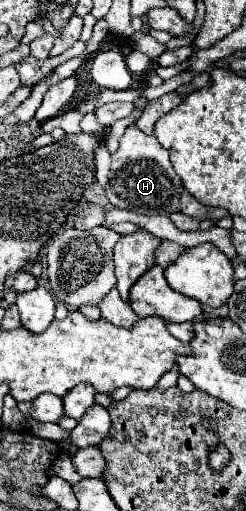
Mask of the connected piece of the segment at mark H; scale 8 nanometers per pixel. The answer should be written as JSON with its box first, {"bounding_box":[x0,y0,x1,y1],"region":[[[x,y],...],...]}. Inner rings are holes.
{"bounding_box":[103,123,185,215],"region":[[[131,123],[119,139],[119,149],[111,153],[111,183],[103,191],[109,203],[119,209],[141,209],[149,215],[175,213],[183,189],[185,187],[169,161],[169,151],[163,149],[155,137],[145,135]]]}

